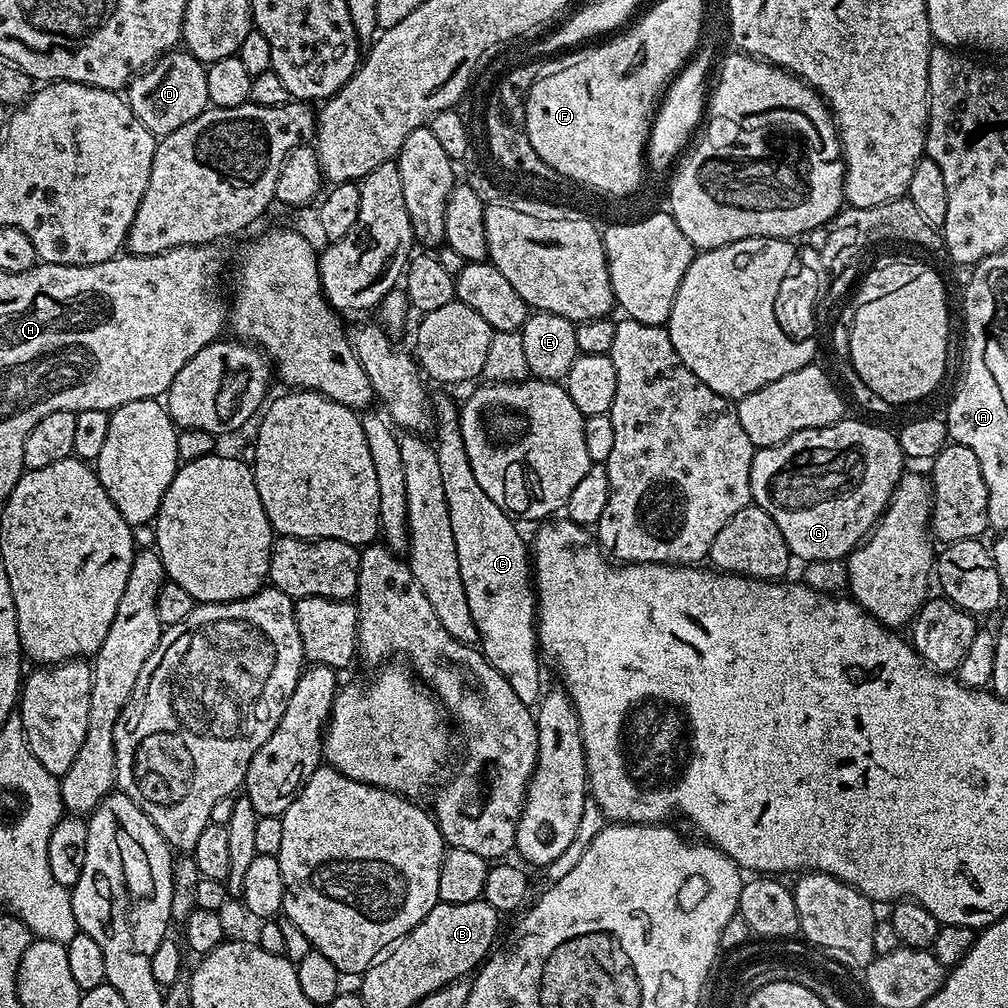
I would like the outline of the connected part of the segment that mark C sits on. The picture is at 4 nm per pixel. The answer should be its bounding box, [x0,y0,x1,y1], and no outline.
[434,396,542,705]

